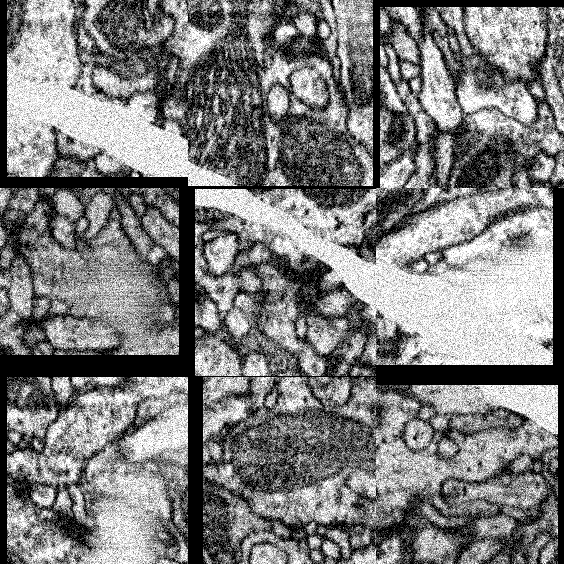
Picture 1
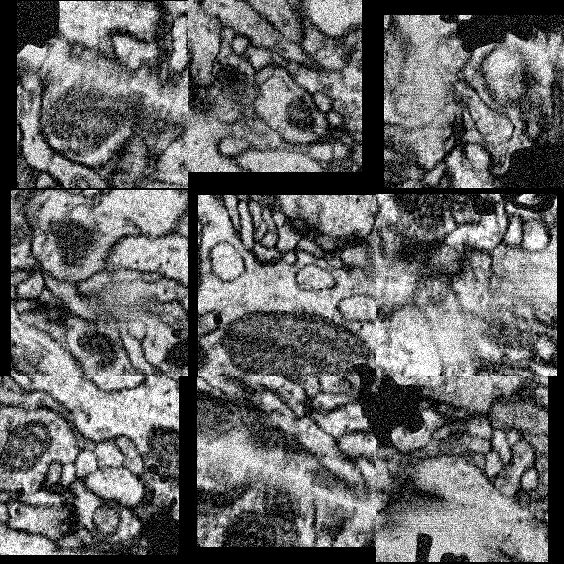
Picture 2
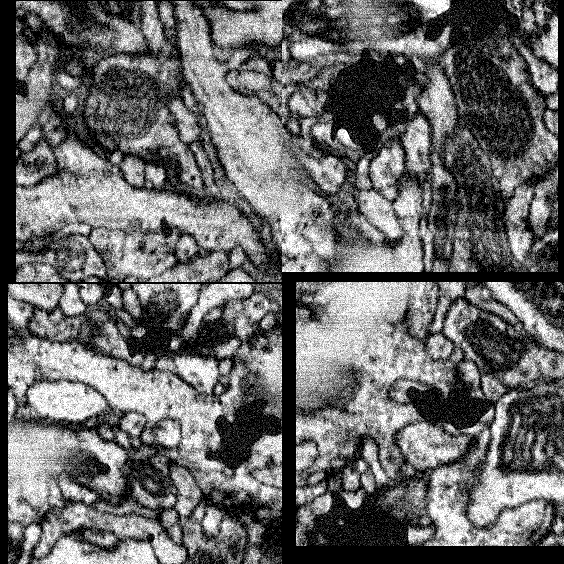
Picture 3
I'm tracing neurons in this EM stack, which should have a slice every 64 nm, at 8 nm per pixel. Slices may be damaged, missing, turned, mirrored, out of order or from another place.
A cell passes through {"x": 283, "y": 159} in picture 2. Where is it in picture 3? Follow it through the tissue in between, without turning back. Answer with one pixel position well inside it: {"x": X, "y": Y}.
{"x": 67, "y": 402}

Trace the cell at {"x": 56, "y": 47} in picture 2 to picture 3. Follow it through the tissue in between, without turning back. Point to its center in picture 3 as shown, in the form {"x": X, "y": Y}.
{"x": 134, "y": 168}

